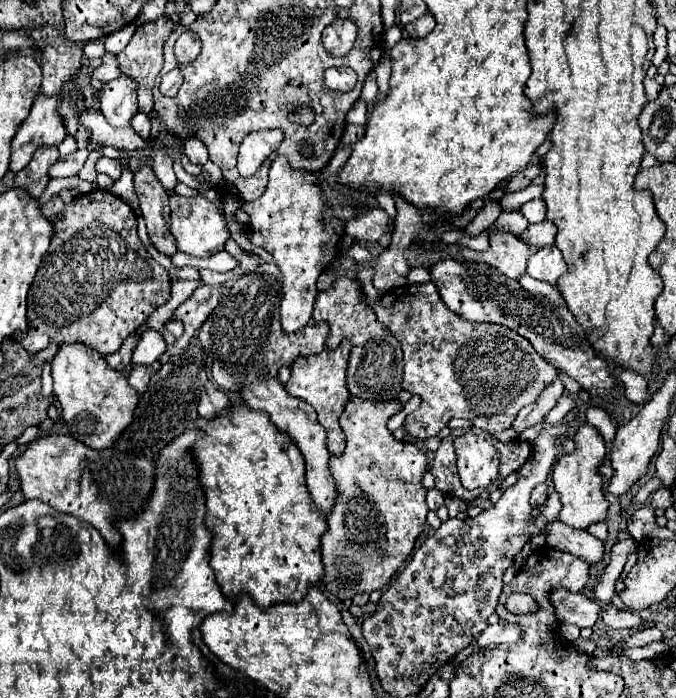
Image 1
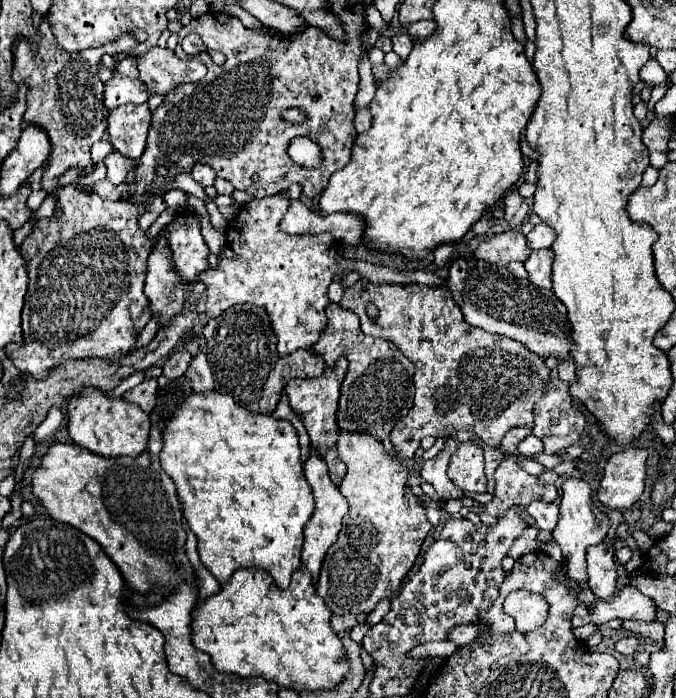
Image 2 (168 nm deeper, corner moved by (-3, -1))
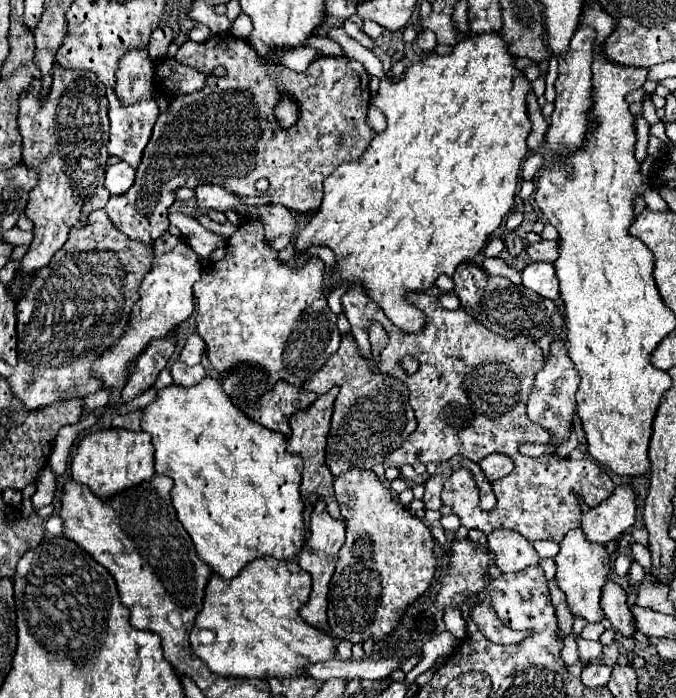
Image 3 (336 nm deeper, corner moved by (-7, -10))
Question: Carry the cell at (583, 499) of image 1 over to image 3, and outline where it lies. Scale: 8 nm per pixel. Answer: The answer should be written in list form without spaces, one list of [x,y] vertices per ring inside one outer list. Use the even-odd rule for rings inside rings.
[[[575,528],[575,530],[571,530],[571,534],[567,534],[563,538],[561,552],[555,556],[555,564],[557,564],[557,576],[555,576],[557,586],[565,592],[565,600],[567,600],[571,614],[577,618],[583,618],[587,622],[601,622],[605,618],[605,614],[599,606],[601,588],[609,580],[609,572],[611,572],[611,558],[607,554],[605,546],[587,542],[581,528]]]

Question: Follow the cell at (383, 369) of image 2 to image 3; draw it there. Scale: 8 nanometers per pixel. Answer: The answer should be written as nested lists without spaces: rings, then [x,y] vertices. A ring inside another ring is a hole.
[[[347,334],[331,360],[303,386],[307,392],[315,394],[325,394],[333,386],[341,388],[335,398],[331,430],[325,446],[327,466],[335,478],[353,468],[371,470],[375,464],[383,462],[389,452],[399,448],[417,428],[407,386],[399,384],[399,380],[391,376],[373,374],[373,366],[375,360],[363,360],[357,354],[353,336]]]

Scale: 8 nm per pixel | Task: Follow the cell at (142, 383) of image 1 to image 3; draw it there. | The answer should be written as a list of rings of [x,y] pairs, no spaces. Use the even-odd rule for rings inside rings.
[[[141,410],[139,412],[131,412],[127,416],[115,416],[111,422],[111,428],[123,428],[123,430],[131,430],[131,432],[139,432],[141,430]]]

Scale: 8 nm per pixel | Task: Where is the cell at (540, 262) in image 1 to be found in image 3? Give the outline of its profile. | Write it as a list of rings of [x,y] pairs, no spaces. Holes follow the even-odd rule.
[[[531,262],[523,270],[523,286],[537,292],[543,298],[557,300],[559,298],[559,280],[553,264],[549,262]]]

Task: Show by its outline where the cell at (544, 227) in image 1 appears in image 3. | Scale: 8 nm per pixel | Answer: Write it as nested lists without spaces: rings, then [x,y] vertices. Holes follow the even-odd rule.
[[[541,240],[535,244],[527,246],[527,254],[533,262],[555,262],[559,256],[559,242],[551,242],[551,240]]]

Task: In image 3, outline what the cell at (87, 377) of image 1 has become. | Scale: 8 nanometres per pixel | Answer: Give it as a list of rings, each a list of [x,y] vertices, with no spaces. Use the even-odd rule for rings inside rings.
[[[99,430],[85,436],[71,460],[71,478],[79,484],[85,484],[101,500],[113,498],[119,492],[125,492],[137,484],[151,480],[153,470],[153,444],[145,432],[129,430]]]

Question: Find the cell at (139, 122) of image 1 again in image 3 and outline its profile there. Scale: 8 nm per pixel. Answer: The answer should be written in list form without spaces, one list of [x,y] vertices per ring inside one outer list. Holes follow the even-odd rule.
[[[107,90],[107,100],[111,122],[107,144],[109,154],[137,168],[159,116],[159,106],[153,98],[143,98],[135,104],[121,104],[113,90]]]

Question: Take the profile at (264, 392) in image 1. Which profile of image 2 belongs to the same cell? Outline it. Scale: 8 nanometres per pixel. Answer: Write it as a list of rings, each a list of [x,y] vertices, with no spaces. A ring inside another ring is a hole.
[[[309,445],[309,457],[305,461],[305,477],[307,477],[307,481],[309,481],[311,489],[313,489],[313,495],[315,495],[315,513],[309,519],[307,527],[305,527],[305,543],[303,543],[301,559],[303,559],[305,569],[313,575],[313,581],[317,581],[323,557],[325,557],[327,549],[337,541],[337,535],[341,531],[341,519],[347,513],[347,499],[341,495],[339,487],[331,481],[327,463],[321,461],[321,455],[313,445]]]

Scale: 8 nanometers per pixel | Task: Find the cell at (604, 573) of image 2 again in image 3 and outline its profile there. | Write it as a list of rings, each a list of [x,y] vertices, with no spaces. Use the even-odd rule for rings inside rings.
[[[607,582],[603,586],[603,596],[601,596],[601,608],[607,616],[607,620],[611,622],[613,630],[621,632],[625,638],[631,638],[635,632],[633,626],[633,614],[627,606],[627,598],[625,598],[625,590],[615,584],[615,582]]]

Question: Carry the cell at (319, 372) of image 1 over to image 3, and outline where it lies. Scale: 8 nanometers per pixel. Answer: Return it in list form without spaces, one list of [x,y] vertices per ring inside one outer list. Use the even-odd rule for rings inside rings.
[[[331,388],[331,392],[319,396],[307,412],[297,412],[291,418],[291,438],[287,442],[287,452],[301,456],[303,464],[305,464],[305,468],[303,468],[303,482],[301,482],[301,498],[303,498],[303,502],[313,506],[313,496],[315,496],[317,500],[323,500],[327,504],[327,512],[335,520],[343,520],[343,516],[339,512],[337,498],[333,494],[333,480],[335,478],[331,478],[331,472],[327,472],[327,466],[325,466],[325,440],[327,440],[329,420],[331,420],[333,402],[335,402],[337,394],[339,394],[339,388]]]

